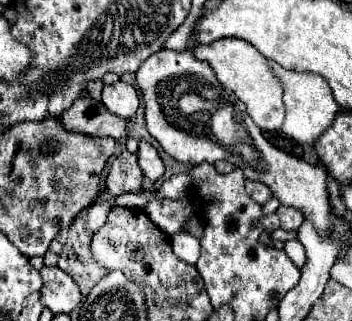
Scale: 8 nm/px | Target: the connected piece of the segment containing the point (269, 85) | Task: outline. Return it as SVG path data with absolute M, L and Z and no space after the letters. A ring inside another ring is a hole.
M220 38L212 44L200 44L196 42L192 48L192 54L198 60L206 60L212 70L216 72L216 78L220 84L228 90L232 90L248 108L250 118L256 122L256 126L264 132L278 132L284 122L284 102L282 102L282 84L272 74L272 70L266 66L264 56L248 42L240 38Z

